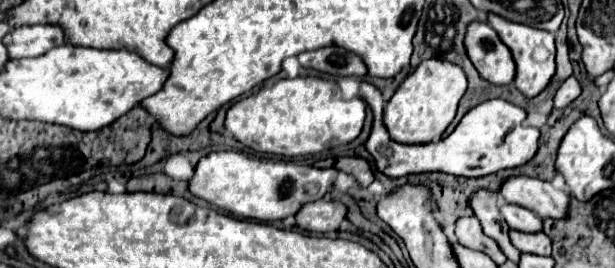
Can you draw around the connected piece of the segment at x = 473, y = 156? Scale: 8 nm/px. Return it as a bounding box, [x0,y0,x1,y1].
[360,81,540,179]

